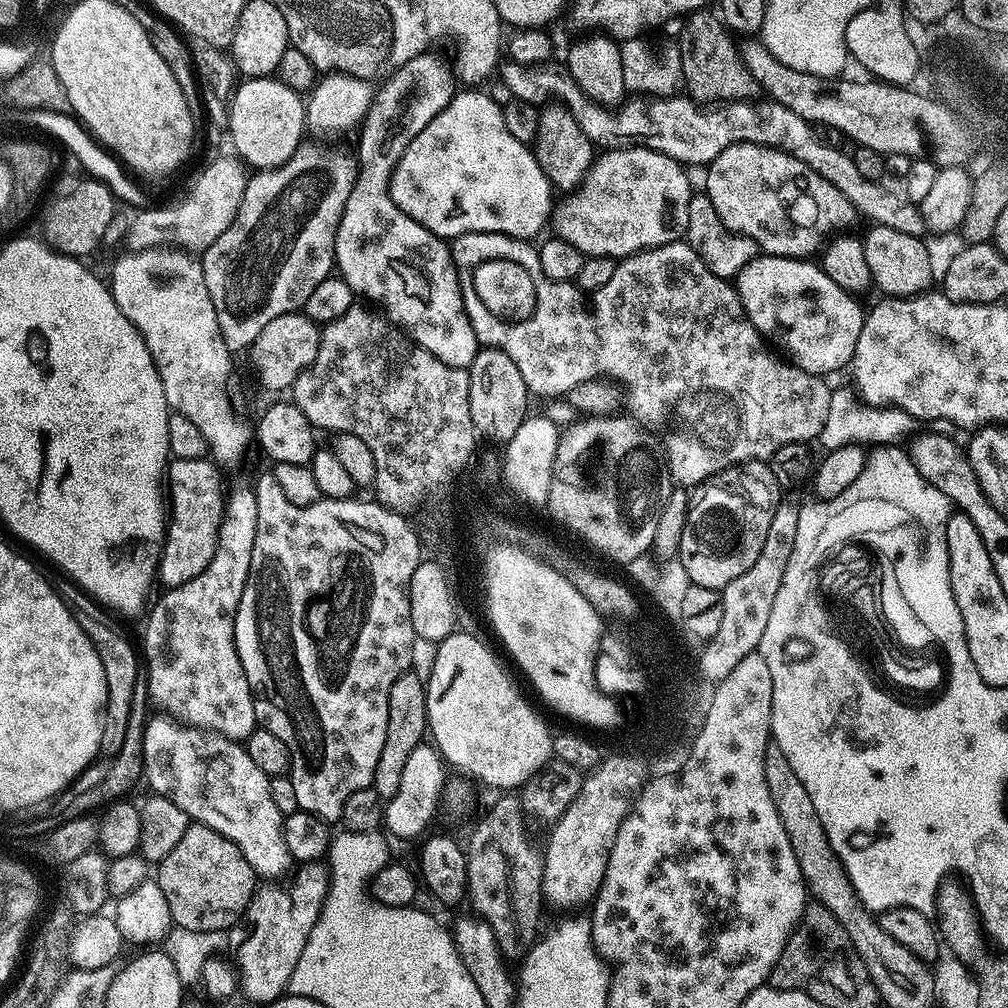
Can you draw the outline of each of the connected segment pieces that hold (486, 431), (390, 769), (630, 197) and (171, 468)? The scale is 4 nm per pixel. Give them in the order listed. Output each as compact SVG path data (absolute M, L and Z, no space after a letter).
M481 347L467 370L470 382L470 418L477 433L483 439L485 436L488 440L499 442L514 438L514 434L518 434L518 426L522 426L522 422L530 415L530 393L510 354L497 348Z
M416 670L403 672L390 686L390 702L388 703L388 721L386 722L386 742L382 742L382 755L378 757L378 770L374 770L372 787L376 793L388 801L398 794L398 786L402 783L402 769L406 766L406 758L425 739L428 732L428 711L426 710L426 680Z
M614 148L601 151L592 161L592 166L578 190L565 195L561 204L559 201L554 212L555 235L570 242L570 246L578 246L585 257L623 258L663 244L683 241L688 234L690 198L694 194L694 188L684 172L687 172L685 165L649 148Z
M208 458L169 459L166 469L166 527L158 563L158 580L159 583L164 583L165 589L177 588L190 582L190 578L198 578L198 574L202 574L202 570L210 566L210 558L214 558L226 499L226 483L224 484L219 471L221 472L221 469Z

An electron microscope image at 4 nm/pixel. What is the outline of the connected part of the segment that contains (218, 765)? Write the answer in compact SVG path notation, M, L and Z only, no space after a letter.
M172 714L160 715L153 715L145 726L143 779L146 784L148 780L151 791L172 800L174 806L178 806L195 823L210 826L218 830L218 834L230 838L230 842L234 842L238 850L246 854L246 862L250 862L257 877L283 877L289 871L290 857L284 841L284 815L278 806L274 806L274 798L270 798L270 777L262 774L262 770L250 762L250 754L243 743L219 732L189 726Z

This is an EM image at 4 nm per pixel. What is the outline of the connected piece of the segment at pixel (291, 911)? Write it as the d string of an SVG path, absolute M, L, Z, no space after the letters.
M313 862L310 864L300 864L297 867L297 872L293 871L287 877L288 884L280 884L284 882L264 882L257 887L255 894L252 896L252 901L246 913L246 925L248 924L248 933L244 936L244 941L240 944L240 949L236 952L235 965L238 967L238 978L242 983L242 992L245 992L250 999L256 1004L271 1005L272 1001L279 1000L281 996L288 992L288 983L290 982L290 974L294 974L294 966L298 966L298 958L302 958L302 950L308 941L308 935L314 930L314 926L318 922L320 912L324 908L324 900L328 897L328 892L331 890L333 873L330 871L329 865L324 862Z

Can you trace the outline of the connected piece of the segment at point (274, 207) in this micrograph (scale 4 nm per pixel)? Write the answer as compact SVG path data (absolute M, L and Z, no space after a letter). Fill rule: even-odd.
M297 154L281 168L274 168L269 172L264 170L253 171L249 175L248 185L242 194L242 202L238 206L238 214L234 214L234 222L230 222L230 226L226 226L226 230L218 238L218 242L211 244L202 253L206 290L210 290L210 298L214 302L214 310L218 314L218 326L220 327L222 338L226 342L228 351L233 354L239 354L243 348L244 351L251 349L252 344L258 338L258 334L262 334L262 330L266 330L266 326L273 318L282 318L282 314L301 311L306 298L310 298L310 293L313 292L314 286L318 286L318 282L322 282L327 276L333 275L336 262L338 226L342 218L342 210L346 206L346 198L350 198L350 190L356 182L356 172L353 165L351 168L348 164L339 164L336 160L327 160L324 156L304 155Z

